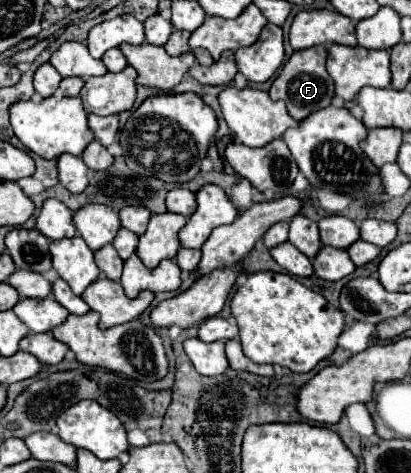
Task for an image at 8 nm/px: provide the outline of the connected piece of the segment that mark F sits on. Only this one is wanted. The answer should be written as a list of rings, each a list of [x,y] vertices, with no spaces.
[[[316,45],[316,47],[296,51],[288,59],[288,63],[284,63],[284,67],[280,69],[280,75],[274,79],[274,85],[270,89],[270,97],[276,99],[276,101],[282,99],[288,107],[288,113],[296,121],[302,121],[304,117],[312,115],[314,111],[328,107],[332,97],[334,97],[334,81],[324,67],[326,53],[328,53],[328,49],[324,45]]]

